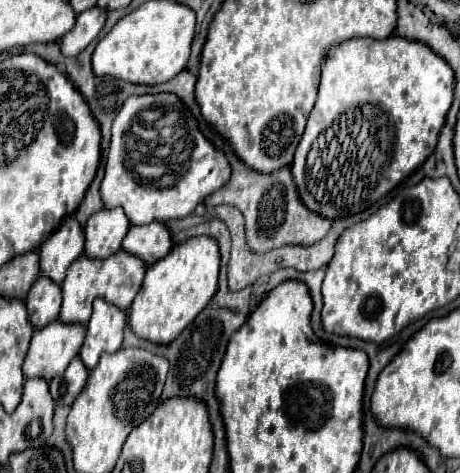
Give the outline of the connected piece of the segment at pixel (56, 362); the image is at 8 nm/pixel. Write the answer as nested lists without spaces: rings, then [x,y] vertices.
[[[60,320],[34,332],[22,372],[26,378],[52,380],[66,370],[70,360],[80,352],[86,328],[82,324],[64,324]]]

